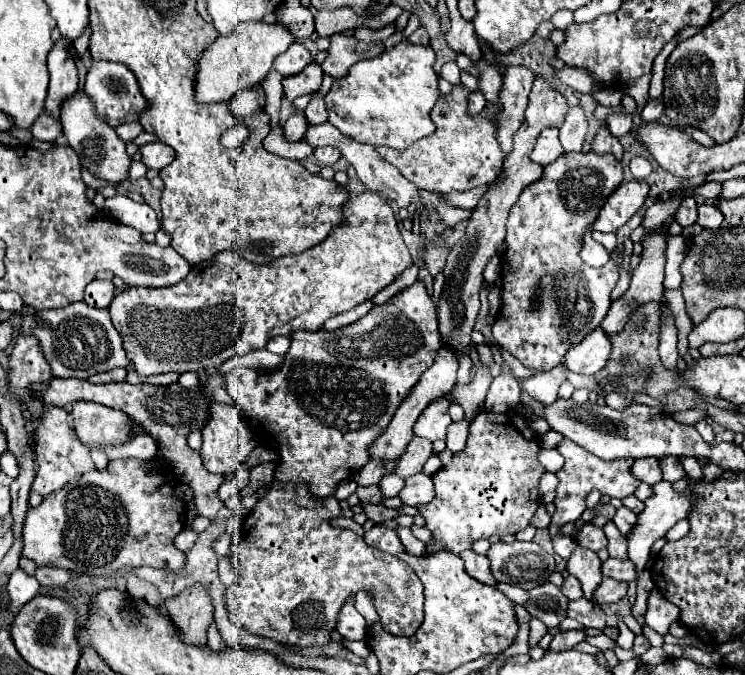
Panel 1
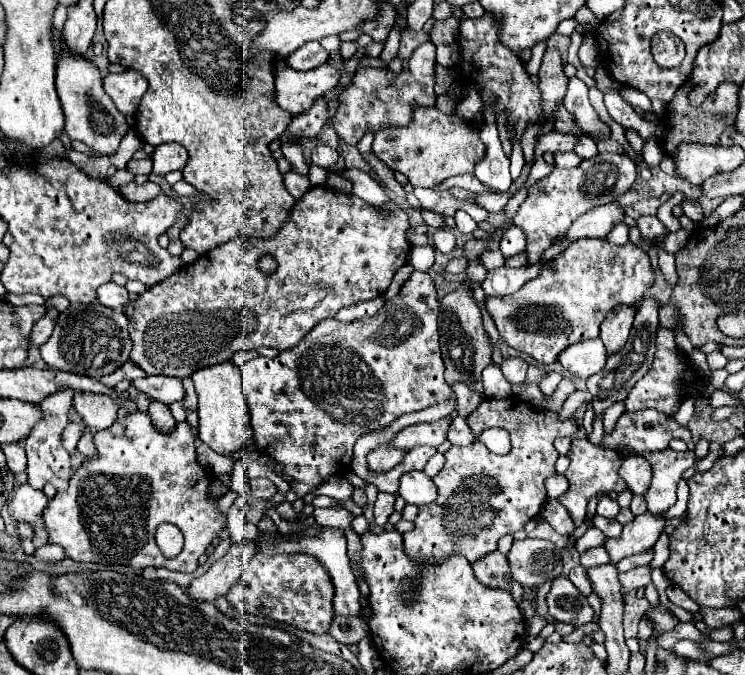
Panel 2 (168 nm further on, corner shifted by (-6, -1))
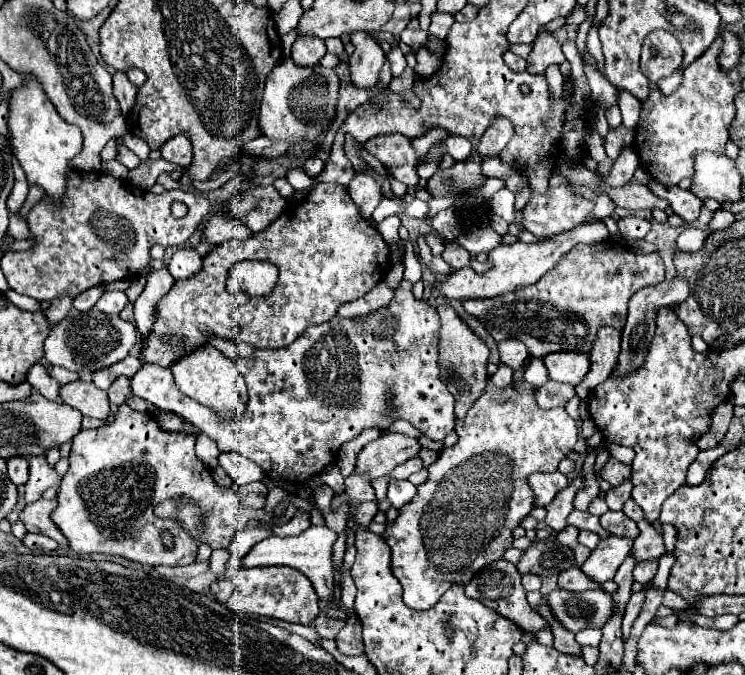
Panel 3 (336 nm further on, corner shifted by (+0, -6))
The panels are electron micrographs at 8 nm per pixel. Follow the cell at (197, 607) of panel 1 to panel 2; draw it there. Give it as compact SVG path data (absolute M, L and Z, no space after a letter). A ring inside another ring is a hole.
M232 544L230 552L222 556L222 560L216 560L206 574L196 578L188 586L188 594L194 600L208 600L208 602L214 602L218 594L226 594L242 574L240 554L242 554L242 544Z

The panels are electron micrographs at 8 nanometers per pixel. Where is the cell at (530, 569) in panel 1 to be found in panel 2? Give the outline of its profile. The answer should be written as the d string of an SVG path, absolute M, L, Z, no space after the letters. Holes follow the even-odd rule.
M524 538L512 544L508 552L512 578L522 586L542 586L546 580L560 576L562 556L556 546L540 538Z

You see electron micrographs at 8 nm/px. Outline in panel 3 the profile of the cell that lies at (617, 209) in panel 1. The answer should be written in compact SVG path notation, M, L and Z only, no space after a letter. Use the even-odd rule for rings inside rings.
M592 221L592 223L582 223L570 231L562 231L554 237L548 237L540 243L514 243L514 245L498 245L496 249L490 251L488 259L494 263L494 267L490 271L486 271L484 275L478 275L472 267L462 267L458 271L454 271L450 277L446 277L442 283L438 283L438 289L452 299L480 299L480 297L496 297L500 293L508 293L520 285L532 285L536 283L548 269L554 269L560 259L578 243L586 243L586 245L594 245L598 241L608 239L610 233L606 229L606 225L602 221Z

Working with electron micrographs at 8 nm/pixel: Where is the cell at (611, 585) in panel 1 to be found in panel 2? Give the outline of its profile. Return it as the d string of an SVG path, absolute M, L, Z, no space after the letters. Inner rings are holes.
M642 566L642 568L634 568L630 572L620 574L618 578L620 578L624 592L632 592L632 590L638 590L640 586L650 584L650 572L652 572L650 566Z

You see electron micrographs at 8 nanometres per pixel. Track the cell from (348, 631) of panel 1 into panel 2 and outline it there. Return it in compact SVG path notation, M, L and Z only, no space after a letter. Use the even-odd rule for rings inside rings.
M322 528L316 536L298 536L298 538L286 538L282 534L278 536L260 536L256 540L258 550L262 554L274 556L274 554L308 554L314 556L330 574L334 584L334 612L340 616L360 616L362 604L360 604L360 590L356 584L356 578L350 570L350 558L346 554L346 536L340 528Z

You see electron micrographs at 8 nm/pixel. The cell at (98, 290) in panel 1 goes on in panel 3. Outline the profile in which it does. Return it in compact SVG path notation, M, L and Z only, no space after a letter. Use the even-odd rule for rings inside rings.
M104 291L104 295L98 299L96 309L108 315L118 315L128 303L128 297L124 291Z

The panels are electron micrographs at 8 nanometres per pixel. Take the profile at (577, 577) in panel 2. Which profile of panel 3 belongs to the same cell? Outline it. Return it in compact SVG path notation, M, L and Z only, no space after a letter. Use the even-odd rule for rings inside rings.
M570 567L568 571L562 571L558 577L558 585L560 585L560 589L566 589L566 591L588 591L588 589L600 587L596 581L592 581L588 575L584 575L580 571L580 567Z

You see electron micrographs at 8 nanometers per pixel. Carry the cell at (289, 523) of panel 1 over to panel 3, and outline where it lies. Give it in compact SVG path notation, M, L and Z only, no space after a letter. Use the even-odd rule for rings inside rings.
M290 567L242 568L234 577L234 593L226 601L226 607L238 613L256 613L262 617L274 617L288 623L310 625L318 617L318 597L312 583L296 569Z

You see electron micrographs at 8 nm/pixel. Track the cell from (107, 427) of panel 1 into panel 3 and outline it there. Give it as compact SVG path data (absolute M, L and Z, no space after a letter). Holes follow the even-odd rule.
M76 381L76 383L62 385L60 387L60 397L62 397L64 403L78 409L86 417L94 417L94 419L104 421L110 413L106 391L96 389L94 383Z

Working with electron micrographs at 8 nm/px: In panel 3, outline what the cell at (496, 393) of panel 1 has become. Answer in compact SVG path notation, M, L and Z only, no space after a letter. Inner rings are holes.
M502 341L498 343L498 351L500 351L500 361L514 371L518 371L528 357L528 351L524 349L524 345L520 345L520 341Z

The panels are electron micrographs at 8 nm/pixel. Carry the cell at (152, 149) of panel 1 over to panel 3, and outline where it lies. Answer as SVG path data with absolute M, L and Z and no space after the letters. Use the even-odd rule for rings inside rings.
M178 135L168 139L160 147L160 153L162 153L162 159L166 159L168 163L176 167L188 167L192 161L192 143L184 135Z

